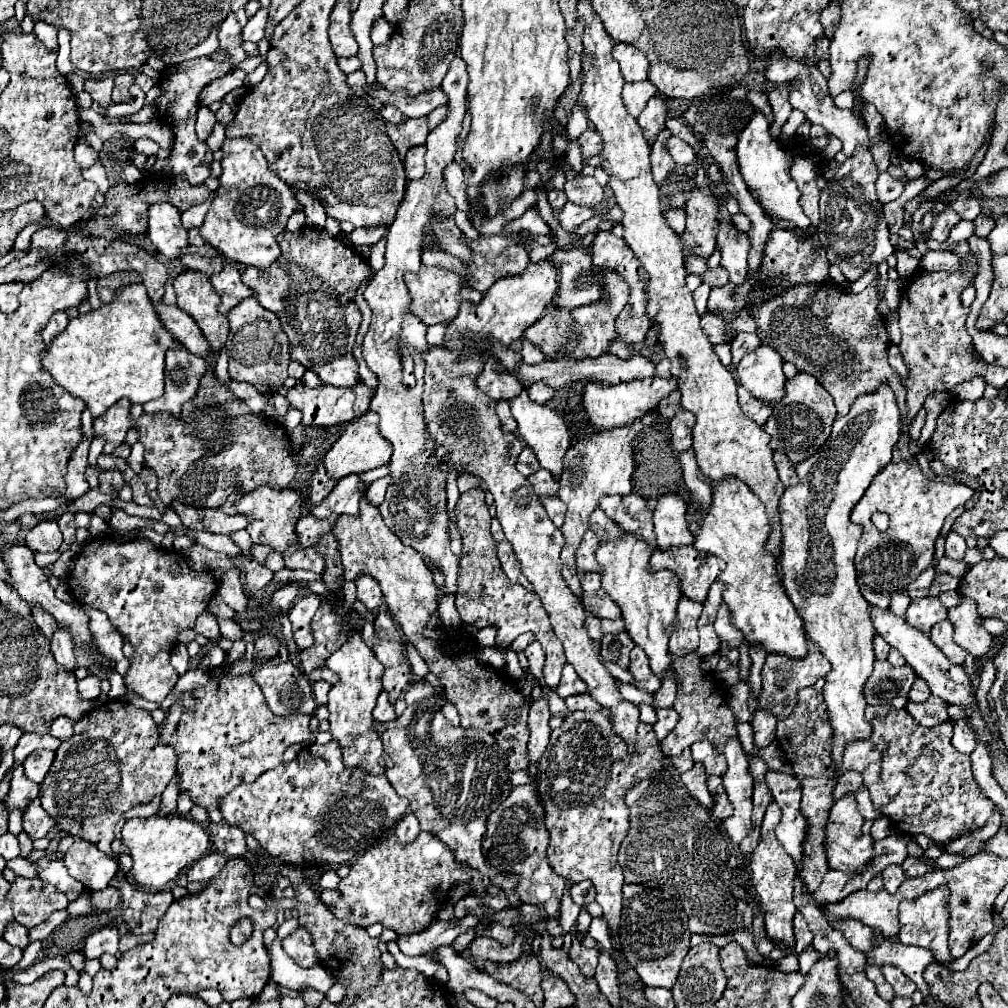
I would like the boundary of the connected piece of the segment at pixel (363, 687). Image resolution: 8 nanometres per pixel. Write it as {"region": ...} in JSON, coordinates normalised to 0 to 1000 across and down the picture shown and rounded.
{"region":[[[350,624],[346,628],[346,634],[322,656],[322,660],[332,666],[338,674],[332,678],[326,686],[326,717],[328,717],[328,729],[332,735],[338,737],[340,743],[340,755],[344,761],[362,761],[370,769],[380,769],[380,761],[376,759],[376,751],[380,749],[380,739],[374,729],[368,729],[370,725],[370,701],[372,693],[378,688],[378,672],[380,662],[372,654],[370,646],[362,640],[358,630]]]}

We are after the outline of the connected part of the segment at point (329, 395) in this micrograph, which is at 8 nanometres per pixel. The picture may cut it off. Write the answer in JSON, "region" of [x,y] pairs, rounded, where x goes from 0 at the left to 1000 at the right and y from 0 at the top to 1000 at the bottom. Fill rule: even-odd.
{"region":[[[360,378],[352,380],[350,384],[330,384],[330,382],[316,382],[316,384],[303,384],[295,380],[289,384],[283,392],[289,404],[297,406],[301,410],[299,420],[301,422],[313,422],[313,424],[328,424],[328,422],[338,422],[338,420],[348,420],[356,416],[358,412],[364,410],[366,398],[370,394],[370,386],[364,384]]]}

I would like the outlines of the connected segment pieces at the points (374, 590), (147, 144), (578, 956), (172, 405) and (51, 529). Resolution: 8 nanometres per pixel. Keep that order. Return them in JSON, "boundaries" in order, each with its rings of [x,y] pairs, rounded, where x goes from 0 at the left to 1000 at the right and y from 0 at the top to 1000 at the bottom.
{"boundaries":[[[[362,570],[362,574],[354,574],[352,580],[354,580],[354,596],[358,596],[366,606],[376,604],[380,594],[378,594],[378,584],[374,582],[374,576]]],[[[136,138],[134,146],[136,146],[136,152],[142,152],[146,156],[156,154],[156,150],[158,150],[158,144],[152,138]]],[[[568,930],[568,936],[564,939],[564,949],[566,949],[566,953],[570,953],[574,957],[574,961],[576,961],[578,967],[582,967],[582,969],[590,967],[590,959],[592,959],[594,947],[596,947],[594,941],[580,941]]],[[[180,342],[176,346],[168,346],[164,358],[164,392],[144,400],[142,406],[144,410],[166,408],[180,414],[182,402],[193,394],[197,376],[203,372],[205,362],[201,356],[195,356],[195,352],[188,352]]],[[[43,517],[37,519],[37,523],[33,523],[27,531],[25,531],[25,541],[33,547],[41,547],[41,549],[49,549],[49,547],[57,547],[61,543],[63,535],[61,535],[61,527],[57,523],[57,517]]]]}

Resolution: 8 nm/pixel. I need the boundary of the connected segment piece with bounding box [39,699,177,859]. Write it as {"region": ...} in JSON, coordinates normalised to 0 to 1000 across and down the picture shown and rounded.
{"region":[[[110,693],[106,697],[96,699],[72,719],[72,725],[72,731],[63,735],[61,741],[55,745],[55,755],[49,767],[45,769],[45,775],[39,779],[41,799],[47,805],[47,809],[57,814],[55,822],[76,828],[80,832],[88,832],[90,836],[98,838],[102,846],[116,852],[116,848],[110,846],[114,816],[122,811],[124,805],[158,789],[164,783],[164,779],[172,773],[176,757],[172,741],[156,737],[156,717],[152,715],[148,705],[136,703],[122,693]]]}

